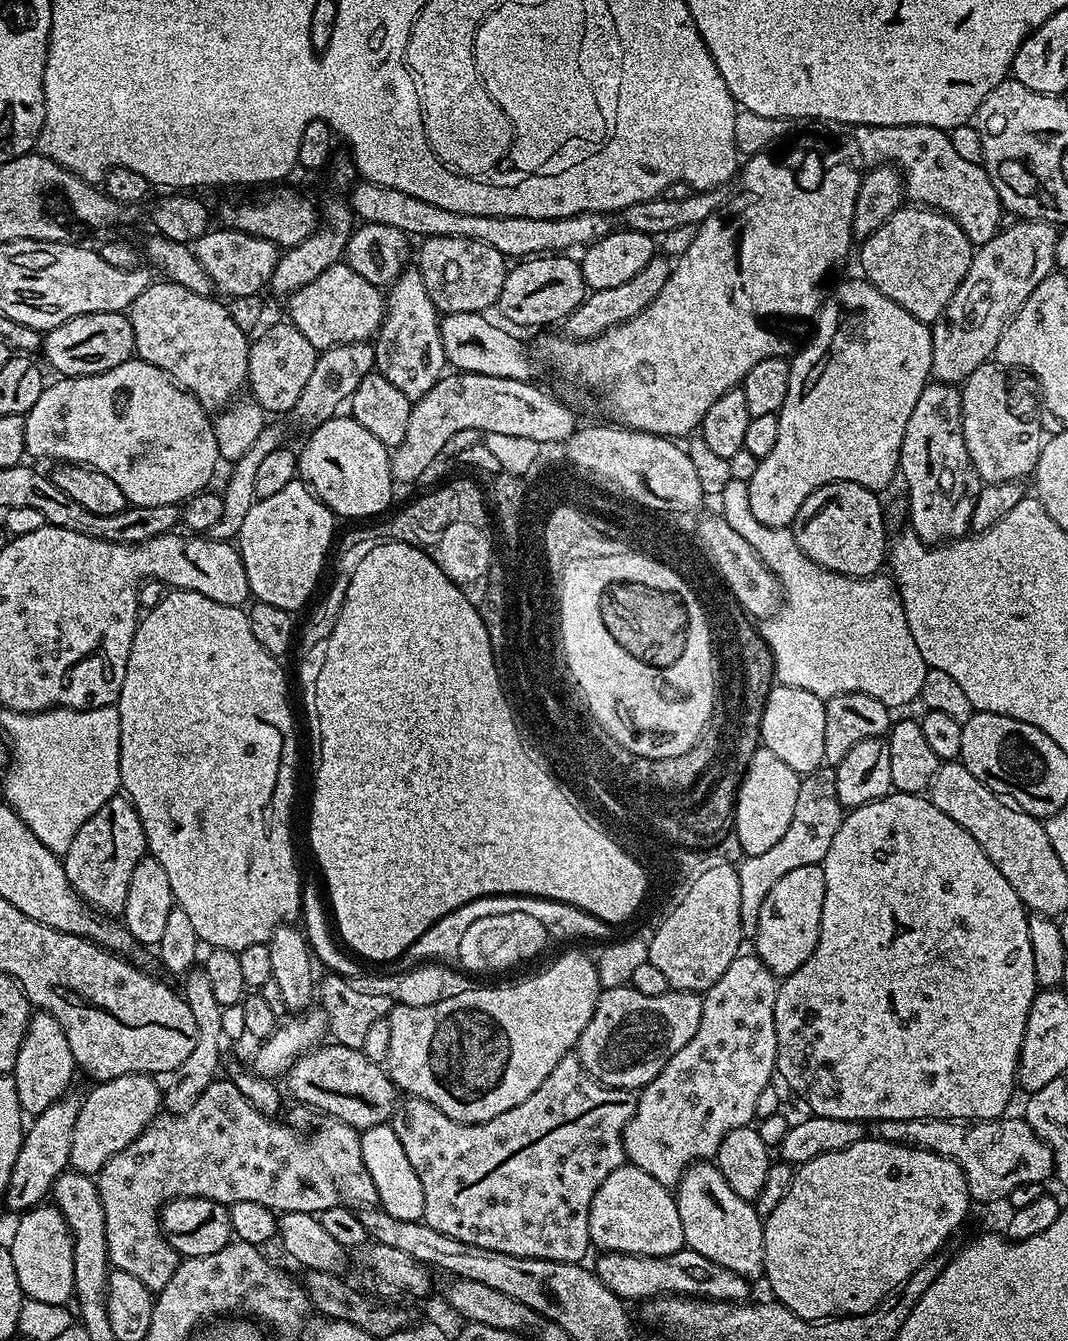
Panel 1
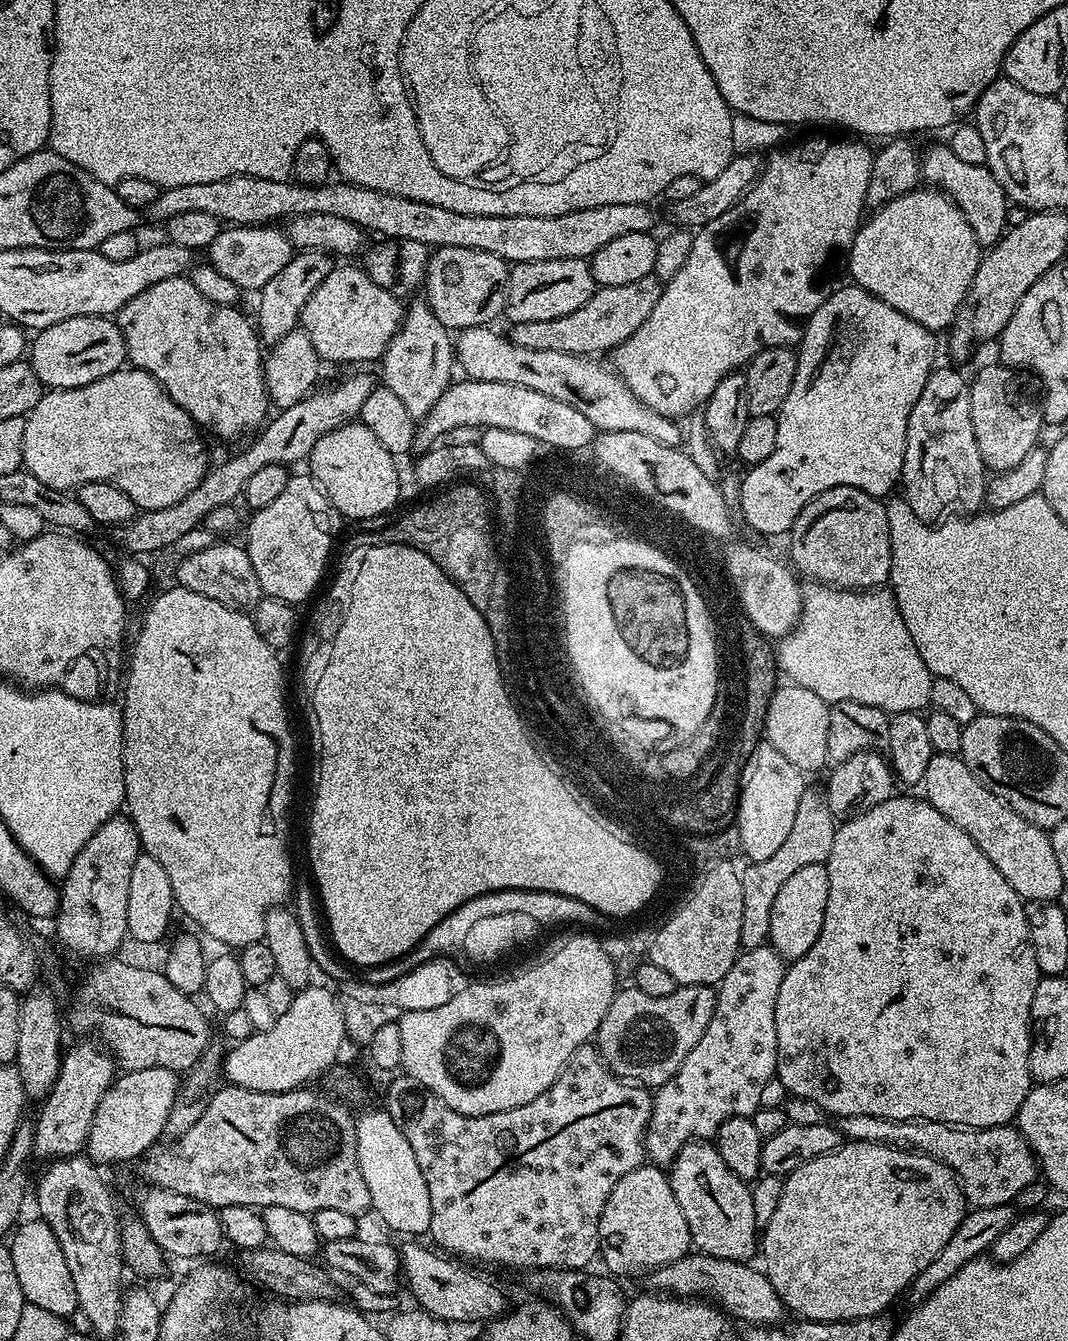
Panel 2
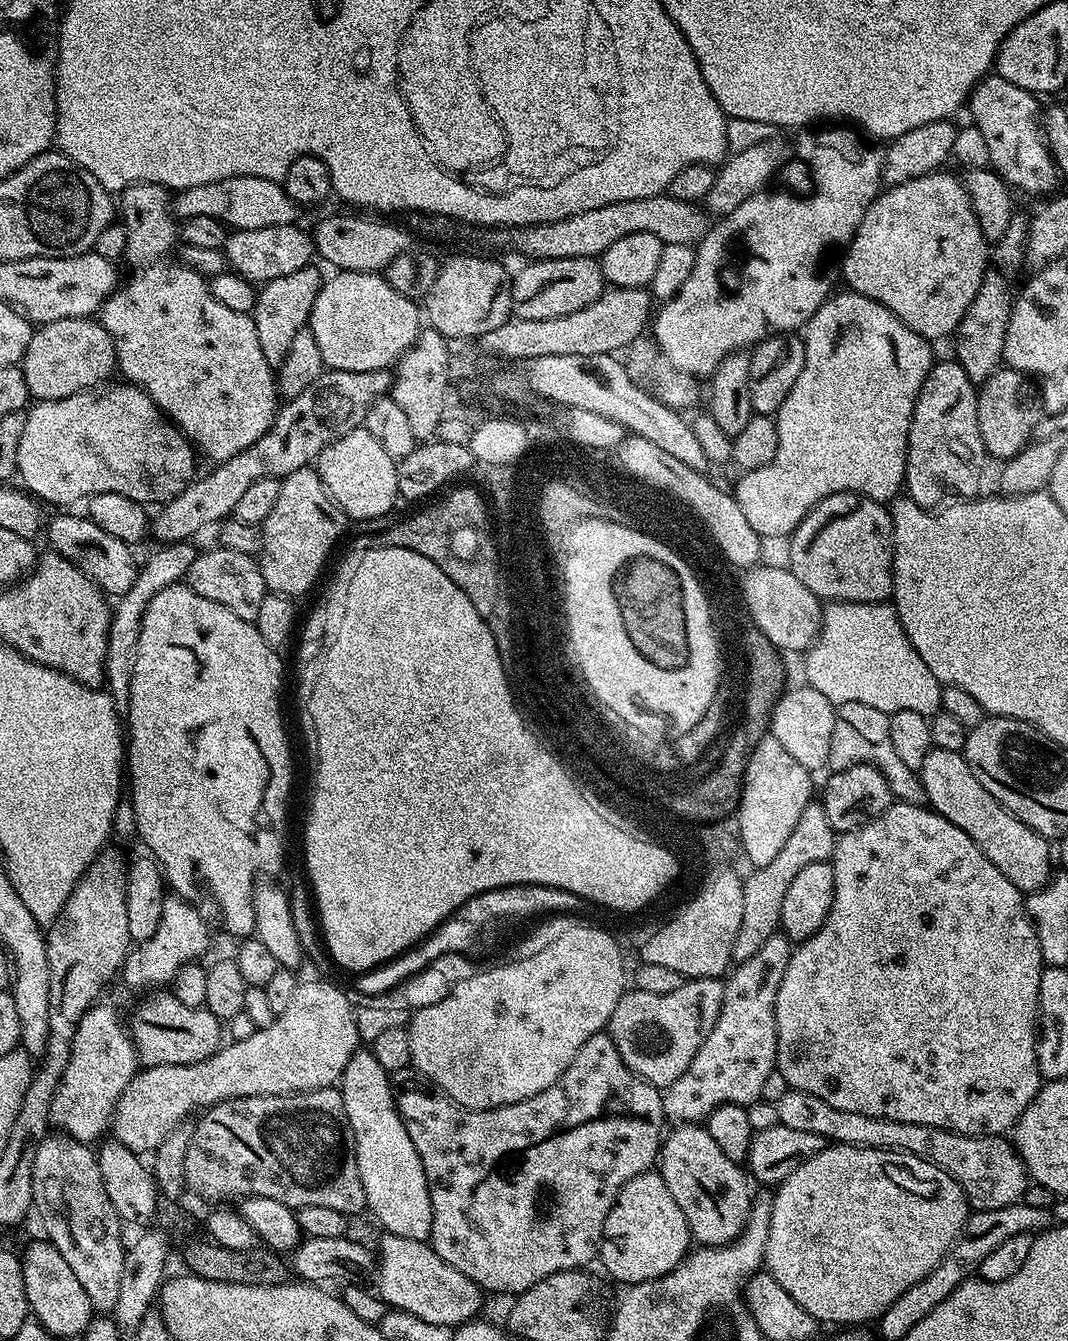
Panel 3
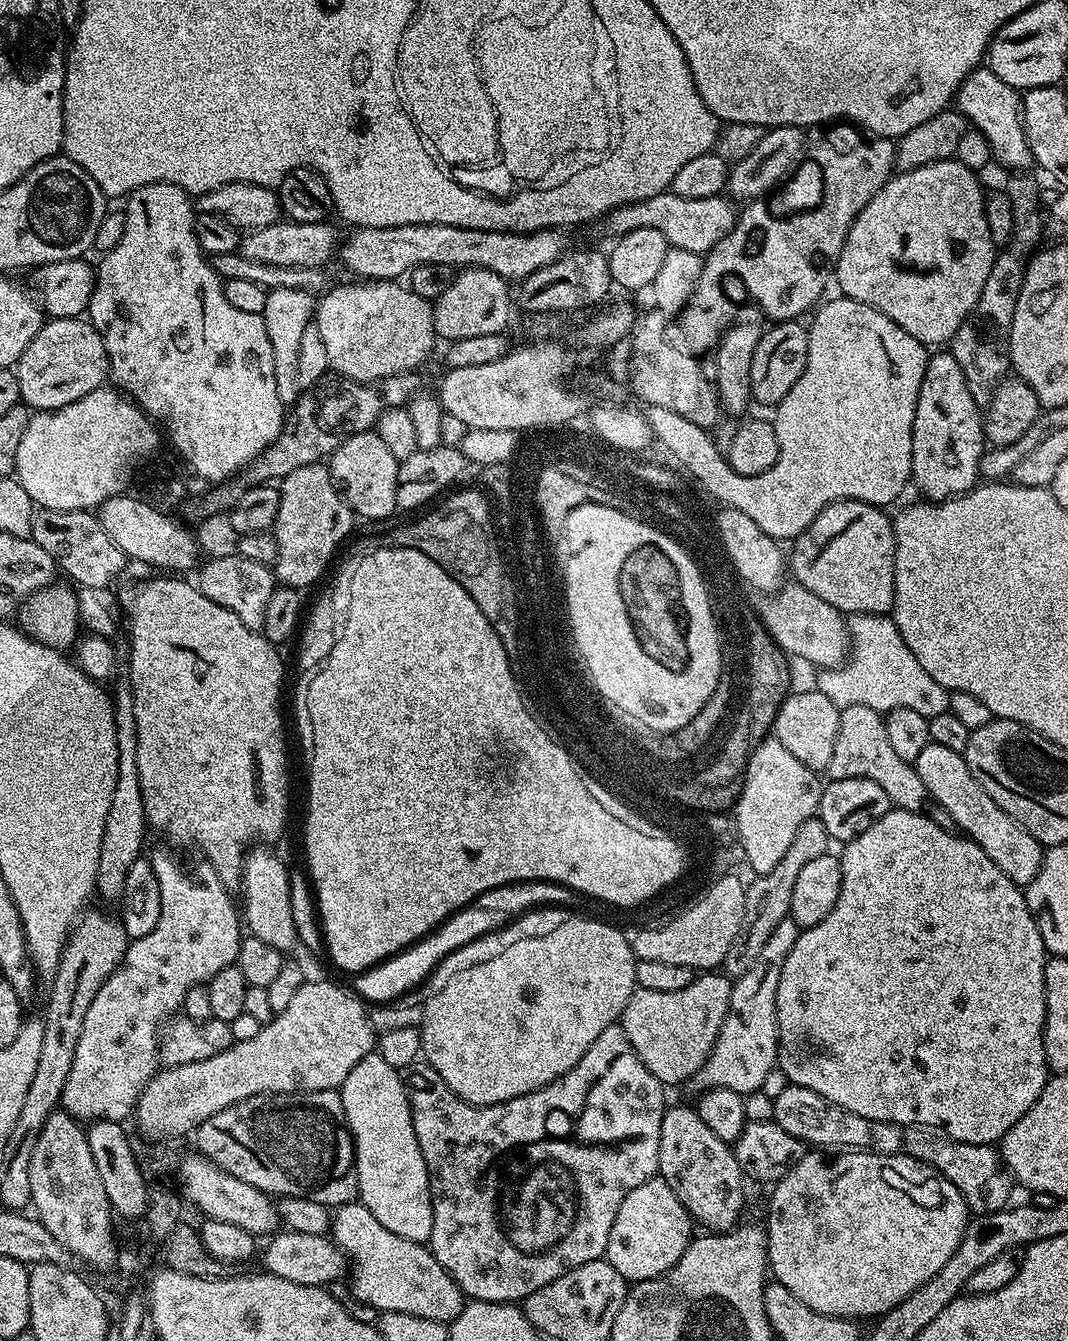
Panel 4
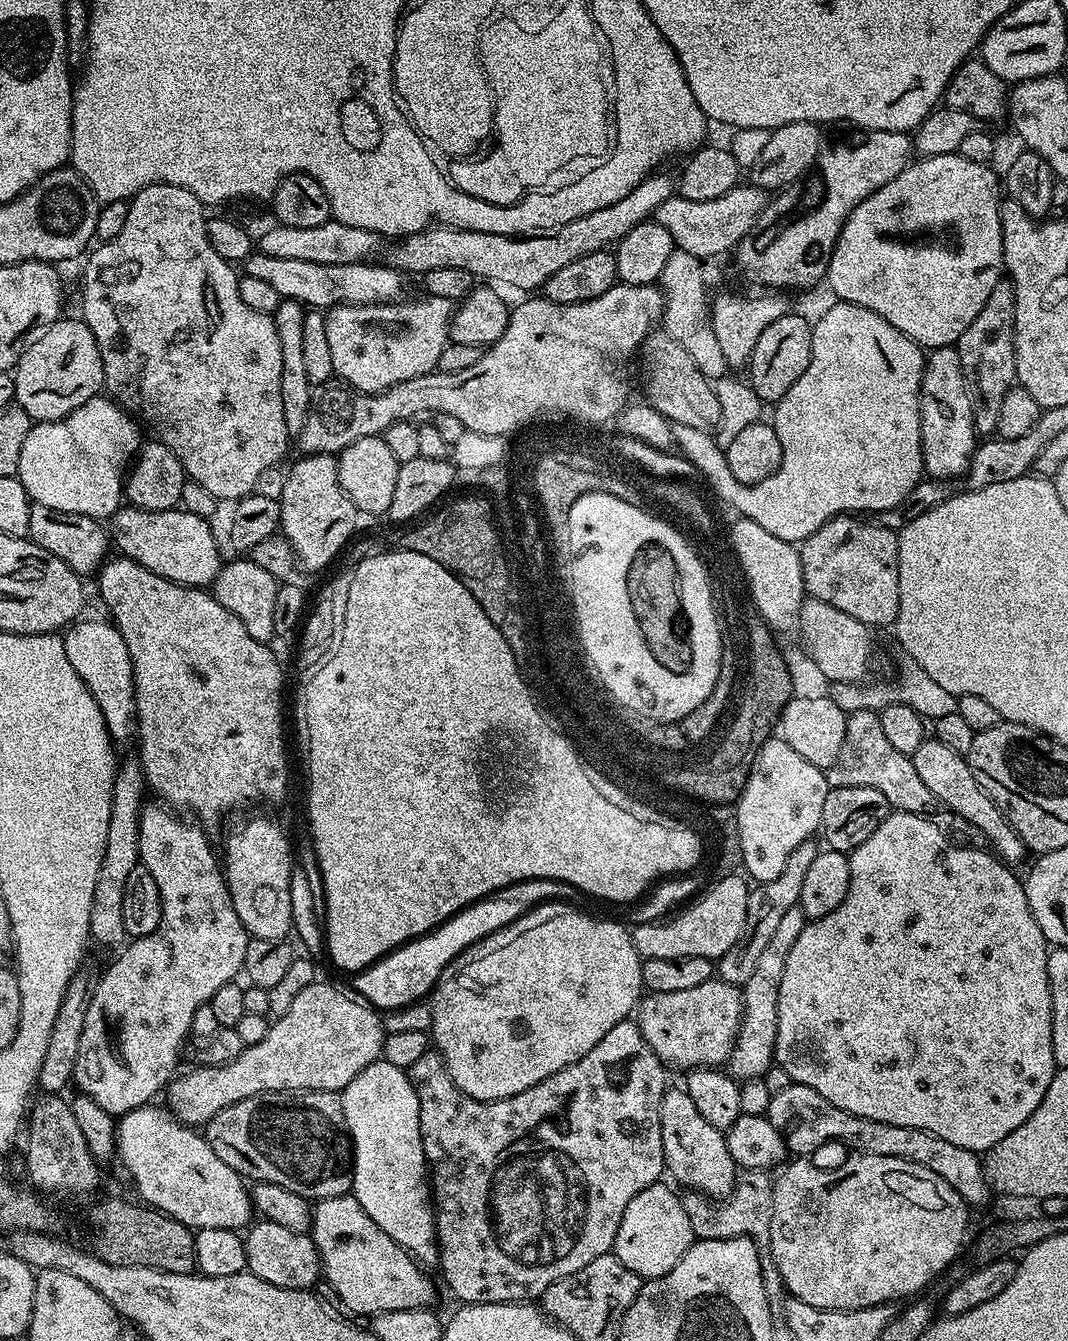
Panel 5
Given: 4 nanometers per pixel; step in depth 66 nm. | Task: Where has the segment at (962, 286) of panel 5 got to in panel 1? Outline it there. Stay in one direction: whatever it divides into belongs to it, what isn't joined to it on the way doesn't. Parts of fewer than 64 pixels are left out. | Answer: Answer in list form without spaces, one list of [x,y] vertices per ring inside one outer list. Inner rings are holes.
[[[901,206],[889,220],[878,226],[878,230],[874,230],[874,234],[870,234],[870,238],[862,241],[859,248],[863,279],[882,290],[886,298],[898,302],[902,310],[914,314],[914,318],[931,326],[939,316],[944,315],[950,298],[954,298],[954,290],[958,290],[962,278],[966,278],[966,270],[970,270],[972,261],[974,241],[966,238],[962,226],[958,226],[958,222],[946,214],[919,206]]]

